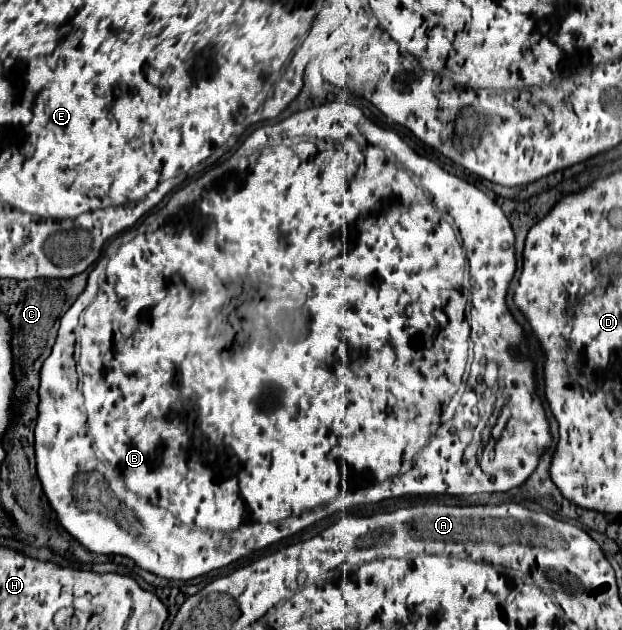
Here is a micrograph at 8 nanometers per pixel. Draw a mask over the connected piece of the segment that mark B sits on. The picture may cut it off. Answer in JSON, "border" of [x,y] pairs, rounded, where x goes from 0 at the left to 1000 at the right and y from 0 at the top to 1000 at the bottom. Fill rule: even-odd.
{"border":[[[534,160],[534,163],[521,163],[514,170],[502,170],[492,176],[479,176],[473,183],[466,183],[463,189],[441,195],[441,198],[421,198],[415,202],[408,211],[402,211],[392,227],[379,237],[379,243],[350,259],[347,265],[341,265],[338,271],[331,271],[328,278],[322,278],[318,284],[309,284],[302,294],[289,297],[283,306],[277,306],[277,313],[270,316],[270,322],[257,332],[251,332],[248,338],[235,341],[235,351],[228,348],[219,360],[212,360],[209,367],[199,367],[196,373],[190,373],[170,395],[167,411],[153,421],[145,440],[141,440],[141,452],[135,459],[135,465],[119,478],[119,484],[103,497],[103,503],[96,506],[96,522],[93,522],[93,535],[90,544],[84,551],[80,567],[71,573],[68,589],[64,589],[64,640],[61,640],[61,668],[58,668],[58,748],[61,748],[61,760],[71,770],[71,786],[77,789],[77,798],[84,802],[93,830],[116,849],[122,852],[138,871],[151,875],[151,878],[167,878],[167,881],[203,881],[209,887],[215,887],[228,903],[238,903],[257,916],[267,919],[286,919],[286,922],[302,922],[312,916],[322,916],[328,910],[338,910],[344,903],[363,900],[373,890],[383,890],[408,875],[418,875],[463,849],[473,849],[476,843],[508,830],[511,824],[540,814],[540,811],[559,811],[569,802],[582,802],[582,798],[608,798],[614,792],[627,792],[627,789],[643,789],[653,783],[672,783],[672,786],[762,786],[762,783],[797,783],[797,779],[817,779],[823,773],[839,770],[855,748],[865,738],[865,725],[868,719],[878,713],[878,706],[884,703],[884,684],[881,684],[881,665],[875,656],[871,640],[865,637],[859,617],[859,576],[849,570],[830,570],[826,563],[820,563],[817,570],[817,544],[820,551],[833,548],[839,541],[839,522],[836,516],[823,506],[823,500],[814,490],[814,465],[817,465],[817,449],[823,443],[830,430],[830,408],[826,408],[826,367],[820,360],[820,351],[814,348],[814,341],[807,338],[807,332],[781,310],[778,303],[770,300],[760,290],[751,286],[733,281],[720,271],[714,271],[711,265],[704,265],[701,259],[682,248],[672,246],[666,237],[653,230],[638,210],[633,206],[614,202],[605,194],[588,186],[582,175],[564,160]],[[752,548],[759,548],[765,576],[797,576],[804,583],[804,598],[810,605],[810,630],[814,640],[807,646],[807,656],[801,662],[797,678],[788,687],[788,697],[781,700],[778,713],[772,713],[772,719],[765,719],[765,729],[746,729],[746,703],[736,697],[733,687],[720,687],[717,690],[701,690],[711,662],[711,646],[723,640],[727,627],[736,621],[740,614],[740,602],[749,583],[749,563],[752,563]]]}

